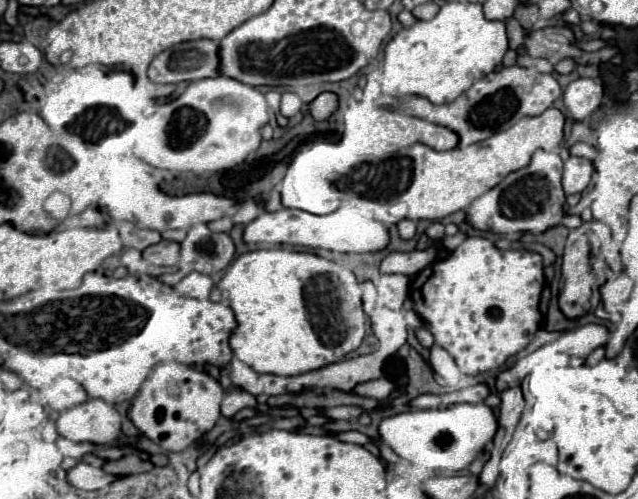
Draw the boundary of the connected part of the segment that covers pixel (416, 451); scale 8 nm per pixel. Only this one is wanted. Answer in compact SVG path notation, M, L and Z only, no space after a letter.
M455 404L433 410L415 408L383 418L377 430L379 438L409 464L429 466L429 470L435 472L461 472L485 450L489 442L493 442L493 432L497 432L497 414L487 404Z

